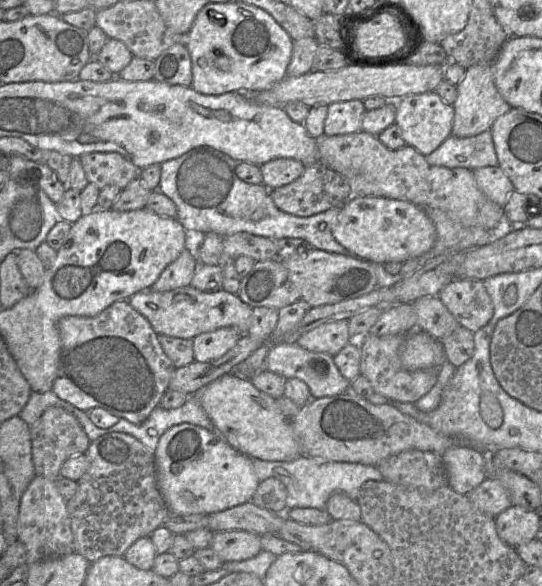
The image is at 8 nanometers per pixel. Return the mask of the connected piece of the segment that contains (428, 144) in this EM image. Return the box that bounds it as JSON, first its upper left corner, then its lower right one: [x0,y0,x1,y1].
[392,91,453,156]

